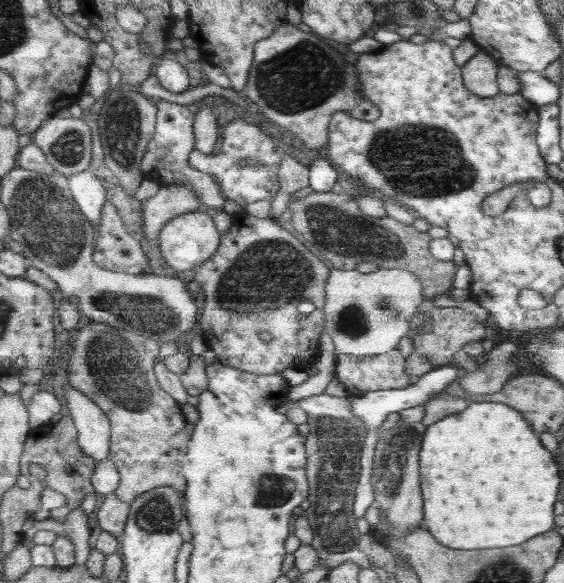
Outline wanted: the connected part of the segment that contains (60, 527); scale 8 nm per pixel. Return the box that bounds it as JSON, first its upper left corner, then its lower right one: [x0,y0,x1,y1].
[34,505,91,564]

